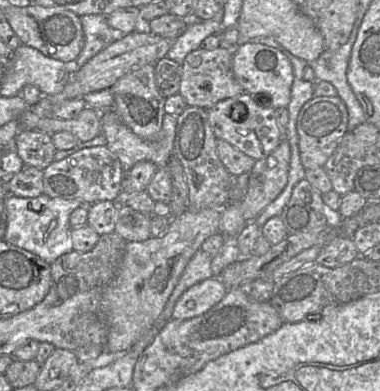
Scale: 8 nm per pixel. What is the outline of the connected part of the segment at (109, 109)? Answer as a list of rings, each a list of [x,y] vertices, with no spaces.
[[[110,88],[86,94],[83,99],[88,107],[101,114],[102,132],[90,141],[79,142],[74,148],[57,150],[54,161],[60,161],[84,148],[106,145],[120,160],[124,173],[127,173],[136,163],[141,161],[150,161],[158,168],[168,167],[170,157],[173,155],[178,116],[166,113],[157,140],[148,141],[137,136],[121,121],[114,110],[114,96]]]

